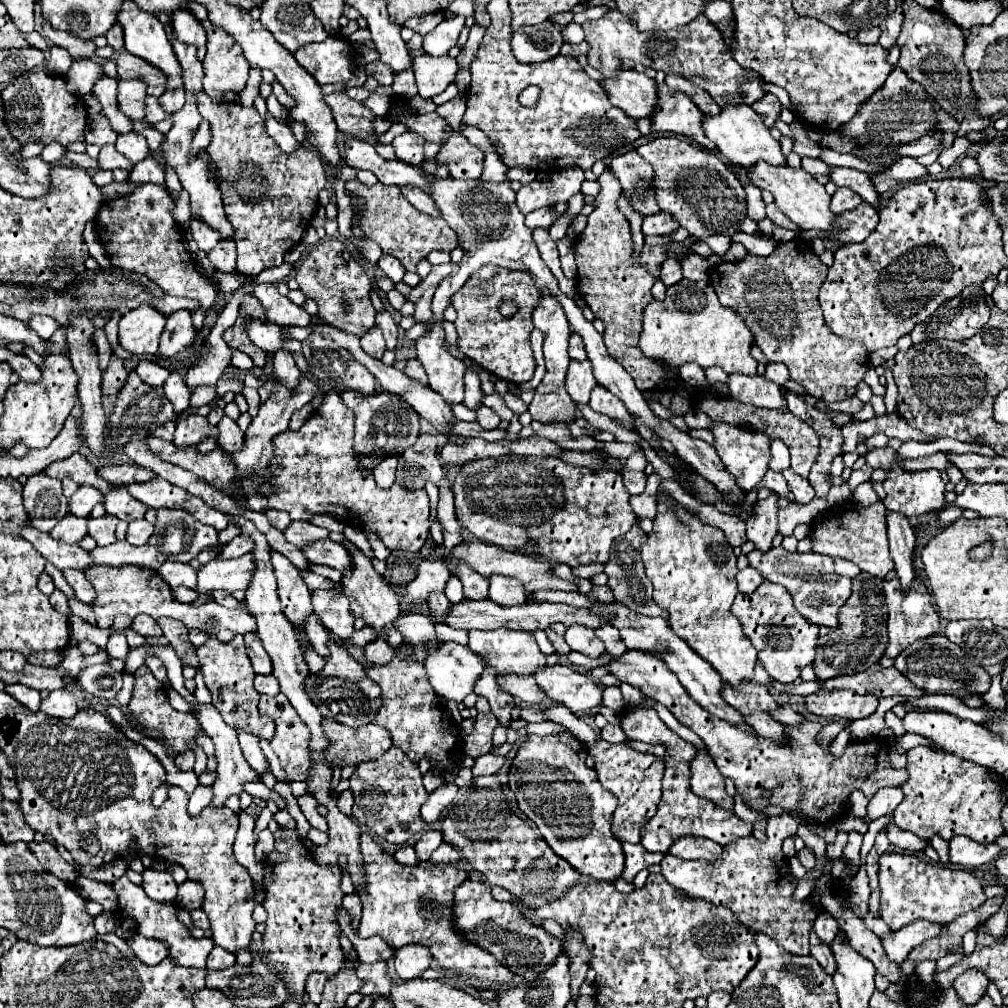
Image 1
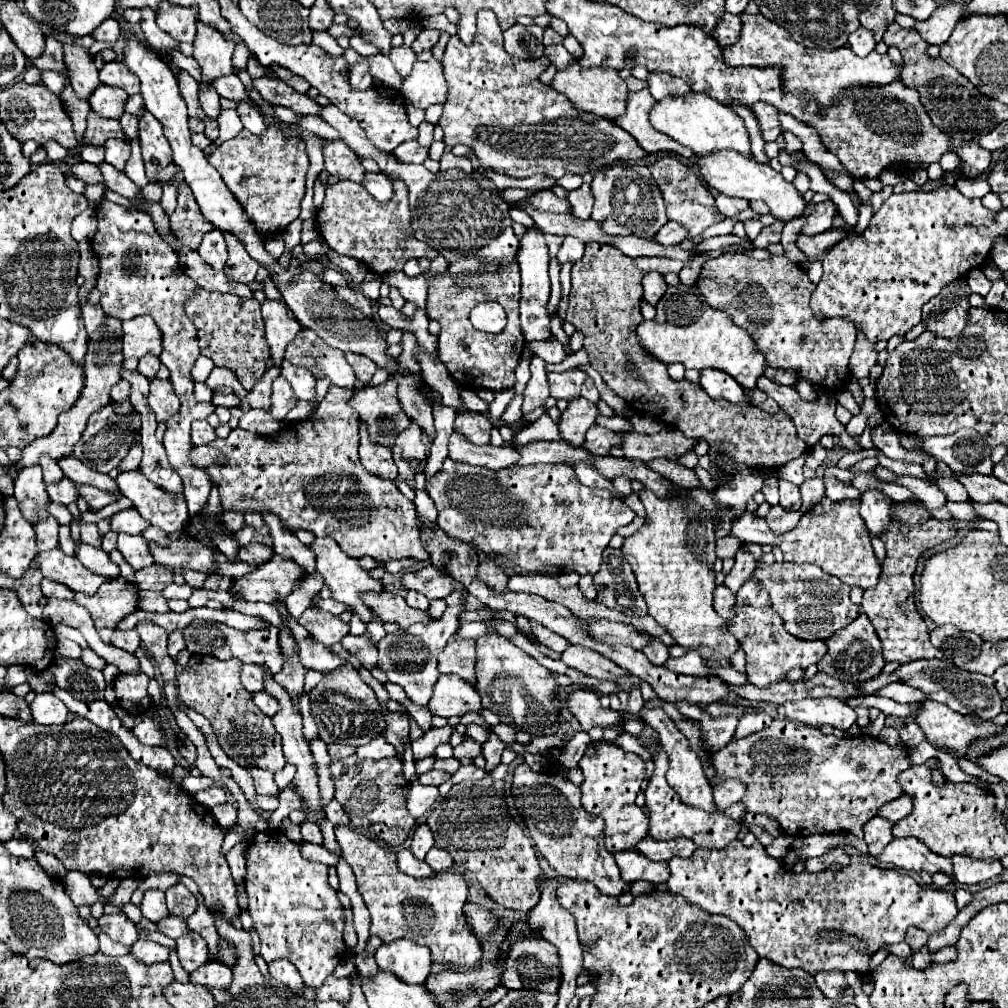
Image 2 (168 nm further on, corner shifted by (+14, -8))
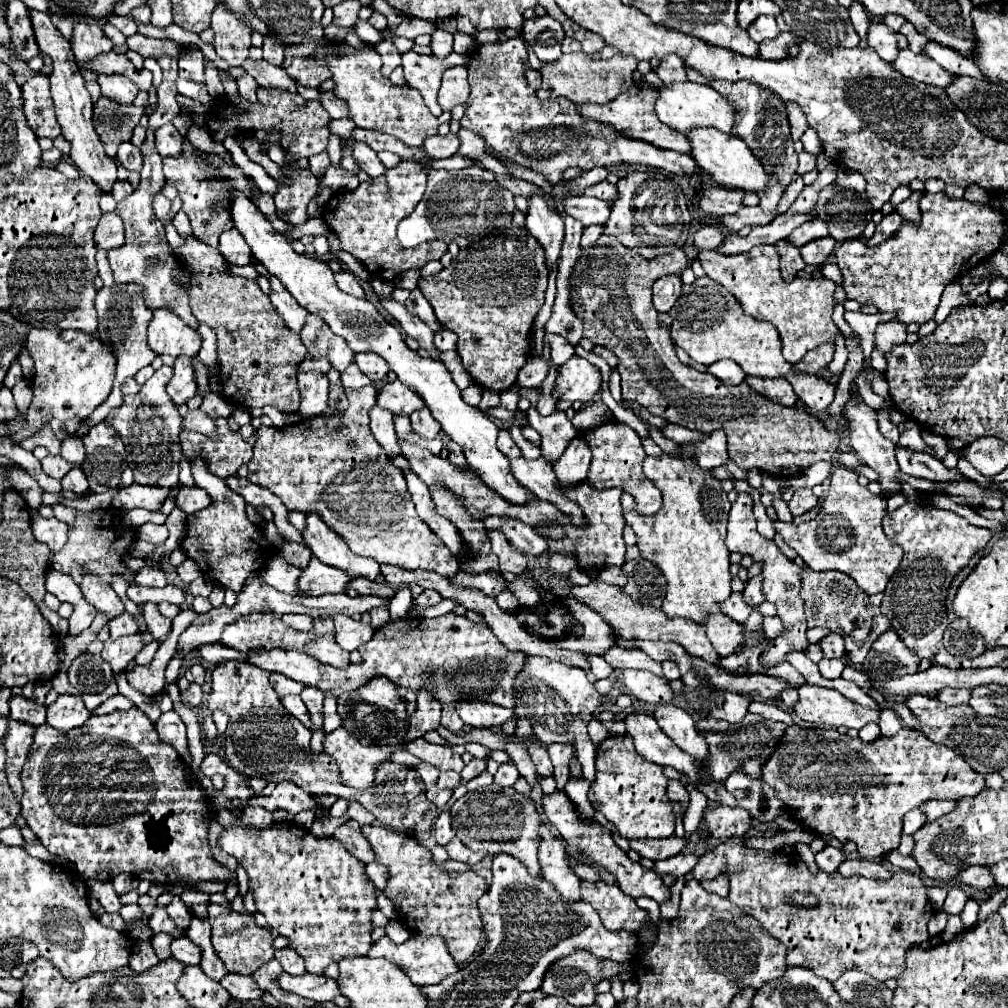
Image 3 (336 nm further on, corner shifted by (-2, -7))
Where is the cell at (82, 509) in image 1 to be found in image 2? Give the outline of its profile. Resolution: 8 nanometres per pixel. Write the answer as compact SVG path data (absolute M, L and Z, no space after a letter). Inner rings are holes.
M62 478L56 484L48 484L46 486L46 492L48 492L48 496L50 496L52 502L70 504L70 502L76 502L78 500L78 490L76 490L76 486L68 478Z

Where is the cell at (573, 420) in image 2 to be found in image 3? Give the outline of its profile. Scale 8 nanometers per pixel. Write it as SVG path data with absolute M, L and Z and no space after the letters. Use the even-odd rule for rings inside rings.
M578 433L554 463L554 473L564 485L574 485L586 481L586 473L590 467L592 451L588 451L588 443L584 443L584 433Z

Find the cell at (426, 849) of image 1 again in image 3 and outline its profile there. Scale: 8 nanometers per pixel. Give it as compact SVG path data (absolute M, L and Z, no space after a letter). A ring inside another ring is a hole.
M442 811L436 819L434 825L434 837L438 841L438 845L446 845L454 835L452 835L452 827L450 827L450 811Z

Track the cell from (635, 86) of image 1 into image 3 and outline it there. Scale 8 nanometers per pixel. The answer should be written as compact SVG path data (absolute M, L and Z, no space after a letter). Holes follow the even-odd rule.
M568 53L562 55L554 65L544 65L540 69L542 73L542 87L536 91L540 99L552 99L552 97L566 97L574 103L596 103L604 105L616 99L616 95L628 91L628 87L634 83L632 75L636 71L638 61L632 59L630 55L614 55L612 59L598 61L598 59L588 59L580 53Z

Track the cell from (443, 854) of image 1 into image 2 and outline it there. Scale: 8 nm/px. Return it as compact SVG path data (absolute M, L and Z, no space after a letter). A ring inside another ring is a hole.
M432 846L432 848L430 848L430 852L426 854L426 862L428 862L436 872L440 872L440 870L450 868L454 860L452 860L452 856L450 856L446 850Z

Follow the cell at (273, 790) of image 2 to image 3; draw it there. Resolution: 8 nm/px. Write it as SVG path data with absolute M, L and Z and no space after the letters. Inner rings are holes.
M280 781L270 797L251 797L248 805L264 807L268 811L286 811L290 815L316 807L312 795L308 795L302 787L292 781Z

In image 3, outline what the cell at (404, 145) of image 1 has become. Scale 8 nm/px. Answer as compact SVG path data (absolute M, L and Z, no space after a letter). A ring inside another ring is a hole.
M448 133L446 137L434 135L434 137L428 137L428 139L424 141L424 149L426 149L428 155L434 157L434 159L444 159L444 157L456 155L458 145L460 145L460 141L458 141L458 135L454 135L454 133Z

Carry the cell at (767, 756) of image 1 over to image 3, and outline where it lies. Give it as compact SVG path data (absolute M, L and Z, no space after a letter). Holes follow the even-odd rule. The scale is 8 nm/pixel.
M790 725L784 731L784 739L780 741L780 745L776 745L776 751L764 761L762 767L762 779L766 785L770 785L776 791L776 797L788 807L788 811L792 811L796 815L796 821L802 827L812 829L816 835L832 835L836 837L840 843L846 841L854 841L858 845L858 853L864 859L872 859L872 857L882 857L884 853L896 849L900 845L900 831L902 831L902 817L914 809L920 807L920 803L930 801L930 799L960 799L960 797L972 797L978 795L984 789L984 775L976 773L972 767L968 767L968 763L964 763L964 759L960 759L960 755L956 755L952 749L944 747L944 745L936 745L932 743L926 735L920 735L920 731L916 729L900 729L898 735L894 737L878 737L872 743L866 743L858 737L850 737L850 735L840 735L836 729L804 729L798 725Z

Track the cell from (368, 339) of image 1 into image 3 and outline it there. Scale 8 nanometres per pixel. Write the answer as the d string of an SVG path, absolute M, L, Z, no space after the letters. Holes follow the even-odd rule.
M356 353L356 365L360 367L360 371L370 377L372 383L380 383L386 379L390 367L388 363L384 363L384 359L380 359L380 355L376 353Z

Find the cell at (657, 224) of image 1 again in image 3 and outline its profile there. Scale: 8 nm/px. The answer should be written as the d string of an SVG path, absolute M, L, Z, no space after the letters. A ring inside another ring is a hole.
M700 225L692 235L692 245L698 249L714 249L724 241L724 233L716 225Z

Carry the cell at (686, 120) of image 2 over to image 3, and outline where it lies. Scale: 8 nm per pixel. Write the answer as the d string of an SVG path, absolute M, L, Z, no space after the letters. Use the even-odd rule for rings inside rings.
M674 83L670 87L660 87L660 97L656 101L656 115L658 119L672 127L674 131L680 131L682 135L688 135L688 131L696 127L714 127L722 133L732 135L734 133L734 111L732 105L710 85L696 85L696 83Z

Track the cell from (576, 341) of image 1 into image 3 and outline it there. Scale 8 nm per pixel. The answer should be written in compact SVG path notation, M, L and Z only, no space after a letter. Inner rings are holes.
M544 333L544 343L550 345L550 351L552 351L552 363L556 367L564 365L572 355L574 355L574 347L560 335L554 335L554 333Z

